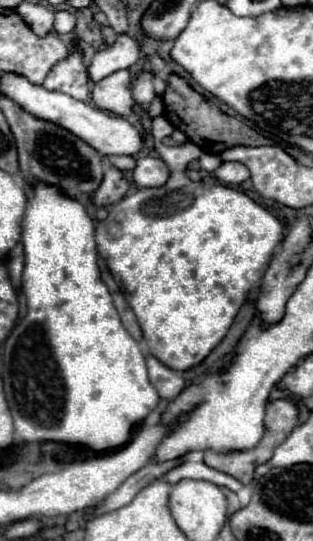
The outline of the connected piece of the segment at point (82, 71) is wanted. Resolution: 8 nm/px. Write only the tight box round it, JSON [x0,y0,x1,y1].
[43,44,89,102]

